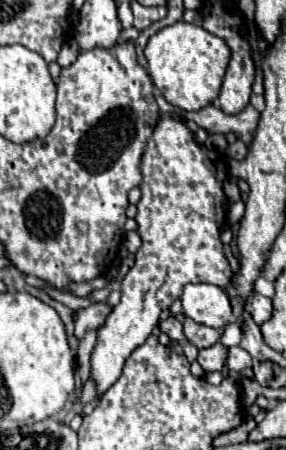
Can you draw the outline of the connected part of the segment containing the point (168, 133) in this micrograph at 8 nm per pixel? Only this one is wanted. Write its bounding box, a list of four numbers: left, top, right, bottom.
[92,116,232,394]

